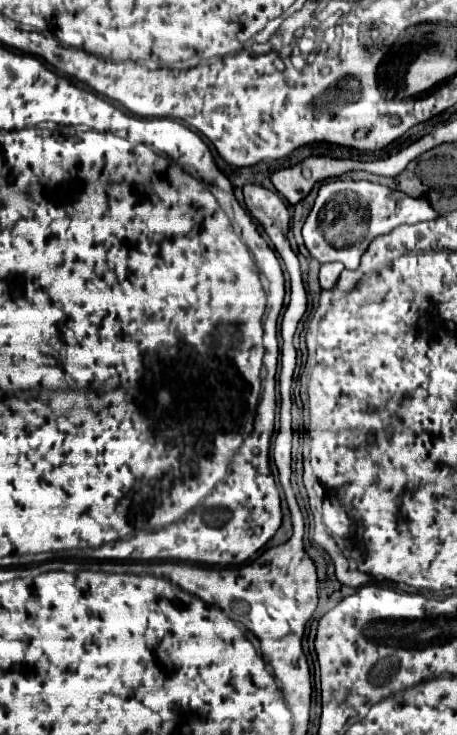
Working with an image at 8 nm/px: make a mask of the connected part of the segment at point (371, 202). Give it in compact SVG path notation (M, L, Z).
M331 180L319 188L317 200L303 226L303 240L311 256L321 264L341 262L345 268L355 270L367 246L377 236L389 234L401 224L419 224L435 220L437 216L427 198L411 198L375 182Z

